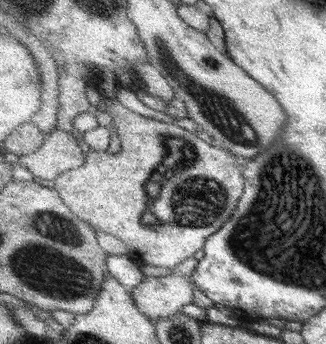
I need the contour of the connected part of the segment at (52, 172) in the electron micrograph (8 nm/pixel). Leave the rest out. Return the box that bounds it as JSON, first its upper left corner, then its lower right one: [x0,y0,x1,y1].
[19,128,87,182]

